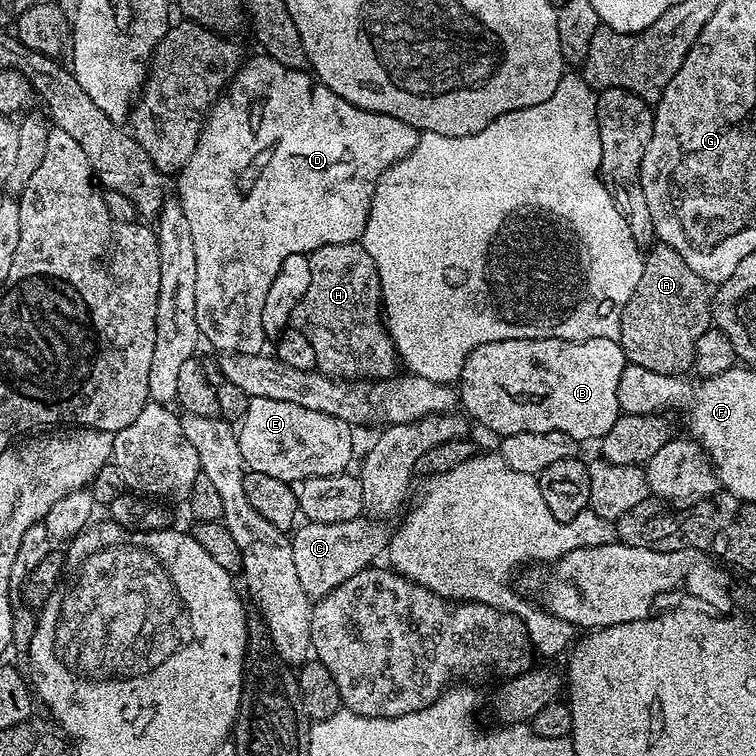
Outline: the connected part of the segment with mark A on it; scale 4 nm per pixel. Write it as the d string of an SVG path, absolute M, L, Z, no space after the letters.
M653 243L647 249L643 264L642 278L638 278L638 286L630 302L624 304L620 319L619 341L624 358L627 363L646 366L646 370L654 370L654 374L679 377L684 374L680 372L686 371L687 368L689 371L695 365L698 338L702 338L702 334L706 334L706 330L713 327L714 296L710 291L709 281L694 274L694 270L690 270L690 266L682 262L682 254L678 254L678 250L674 250L668 244Z

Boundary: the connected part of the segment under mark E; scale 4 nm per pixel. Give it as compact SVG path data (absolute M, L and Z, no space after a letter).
M251 397L248 409L238 424L240 449L245 465L253 472L270 474L270 478L278 478L289 482L299 482L311 476L329 476L345 471L352 460L353 429L345 420L334 418L318 410L308 410L306 406L298 406L298 402L280 402L278 398Z

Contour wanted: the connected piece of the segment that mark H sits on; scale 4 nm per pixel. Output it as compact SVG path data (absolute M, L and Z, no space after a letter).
M363 243L335 244L322 246L309 256L310 286L306 294L294 306L291 327L298 330L314 346L316 368L325 376L347 382L384 382L388 375L398 368L398 353L392 345L392 335L388 333L382 315L382 297L378 266L370 254L366 254Z

